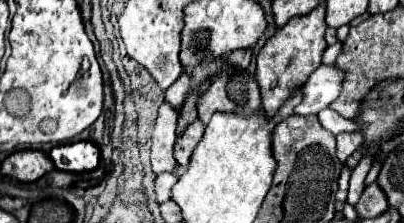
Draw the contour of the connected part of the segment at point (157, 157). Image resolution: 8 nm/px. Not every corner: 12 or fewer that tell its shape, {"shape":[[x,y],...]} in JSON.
{"shape":[[163,103],[151,137],[151,169],[175,173],[177,111]]}

